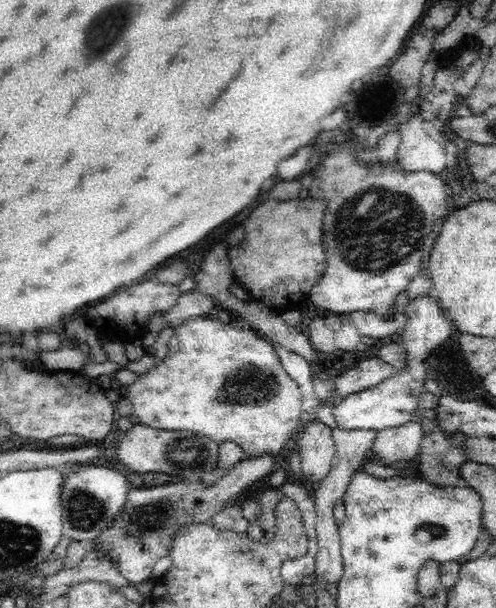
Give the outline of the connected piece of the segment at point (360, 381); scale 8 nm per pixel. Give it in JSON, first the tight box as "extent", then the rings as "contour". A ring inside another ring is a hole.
{"extent":[333,359,397,397],"contour":[[[363,359],[357,361],[353,369],[345,371],[343,375],[339,375],[333,385],[335,385],[335,397],[349,397],[353,393],[361,393],[365,389],[371,389],[375,385],[379,385],[381,381],[385,381],[387,377],[391,377],[397,369],[385,361],[377,359]]]}

